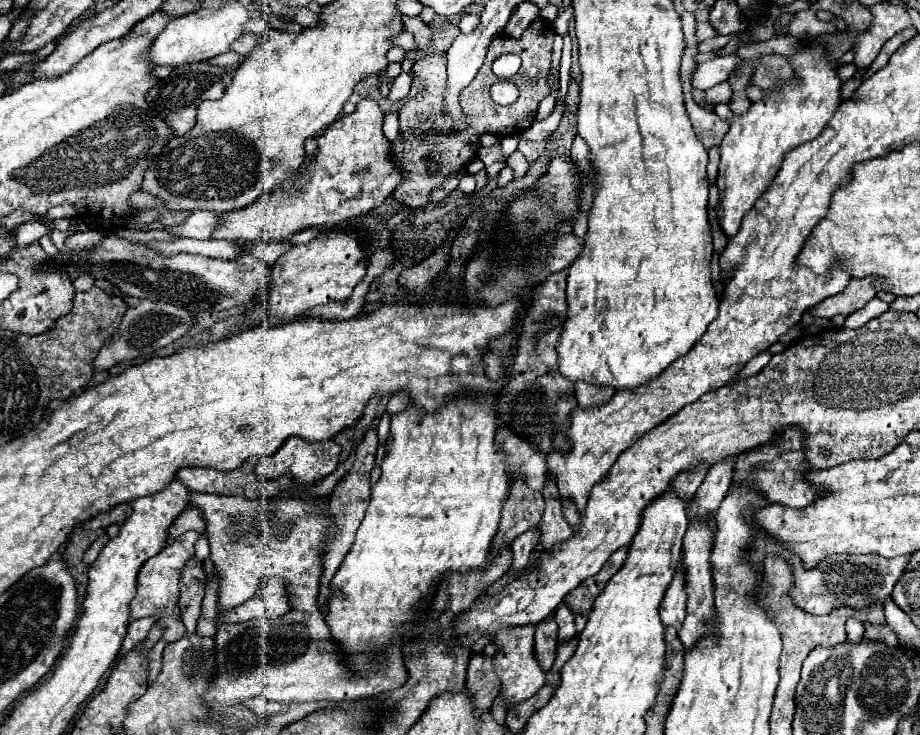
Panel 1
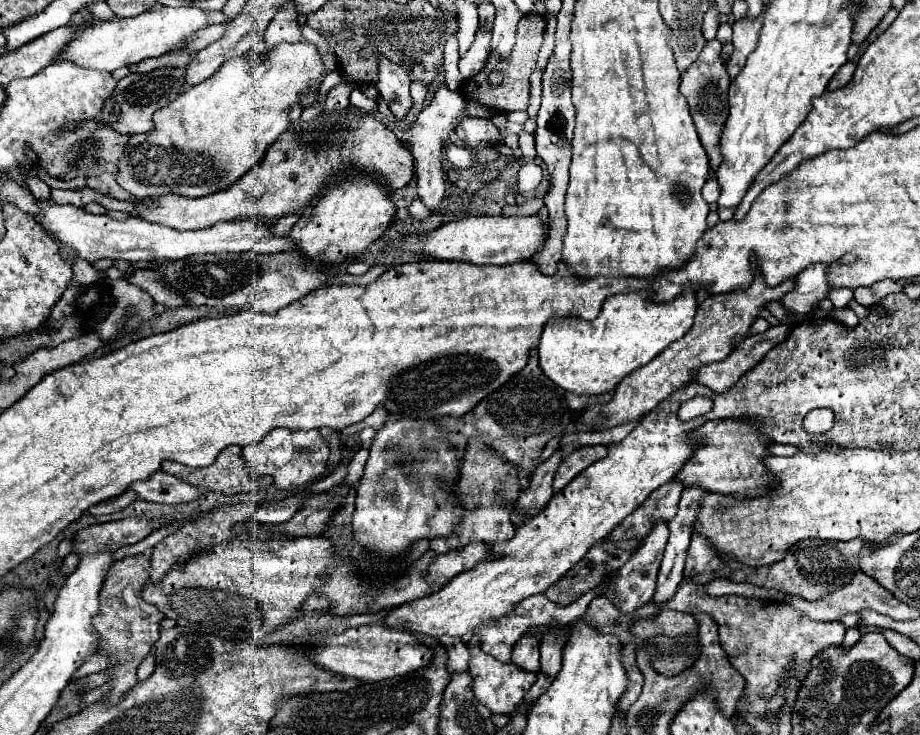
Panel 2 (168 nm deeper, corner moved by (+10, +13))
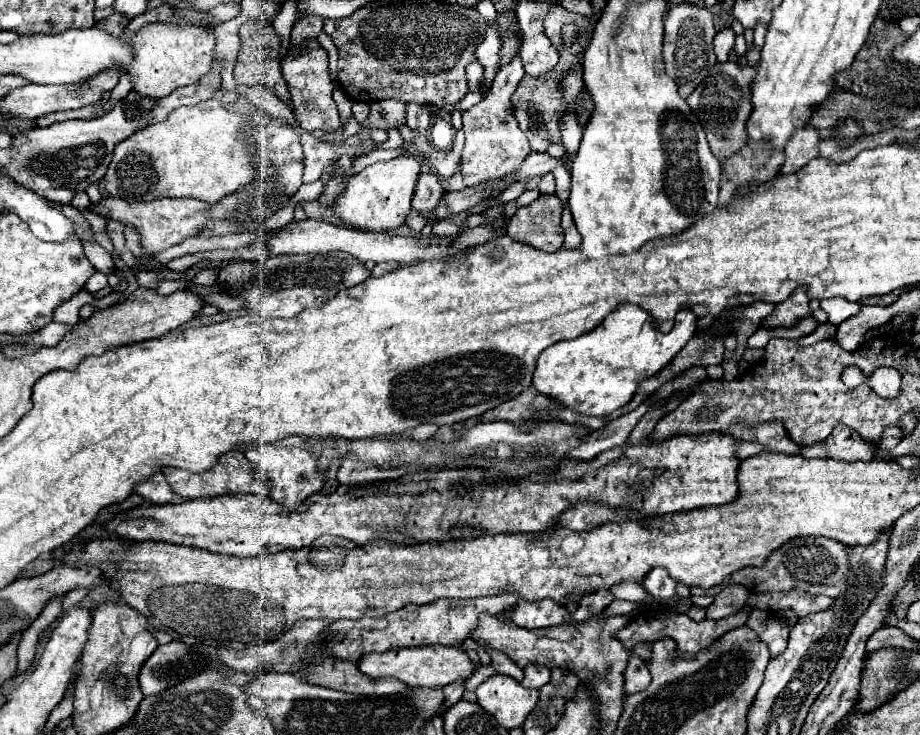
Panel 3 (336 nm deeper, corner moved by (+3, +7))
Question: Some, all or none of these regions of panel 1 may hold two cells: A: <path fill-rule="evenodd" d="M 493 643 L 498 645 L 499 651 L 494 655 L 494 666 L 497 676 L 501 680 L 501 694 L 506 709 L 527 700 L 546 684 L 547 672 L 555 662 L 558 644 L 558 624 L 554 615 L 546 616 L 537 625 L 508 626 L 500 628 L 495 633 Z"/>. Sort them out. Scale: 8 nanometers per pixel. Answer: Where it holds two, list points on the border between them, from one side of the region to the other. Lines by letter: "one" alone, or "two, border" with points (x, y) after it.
A: two, border (536, 625), (533, 635), (534, 655), (538, 664), (546, 672)

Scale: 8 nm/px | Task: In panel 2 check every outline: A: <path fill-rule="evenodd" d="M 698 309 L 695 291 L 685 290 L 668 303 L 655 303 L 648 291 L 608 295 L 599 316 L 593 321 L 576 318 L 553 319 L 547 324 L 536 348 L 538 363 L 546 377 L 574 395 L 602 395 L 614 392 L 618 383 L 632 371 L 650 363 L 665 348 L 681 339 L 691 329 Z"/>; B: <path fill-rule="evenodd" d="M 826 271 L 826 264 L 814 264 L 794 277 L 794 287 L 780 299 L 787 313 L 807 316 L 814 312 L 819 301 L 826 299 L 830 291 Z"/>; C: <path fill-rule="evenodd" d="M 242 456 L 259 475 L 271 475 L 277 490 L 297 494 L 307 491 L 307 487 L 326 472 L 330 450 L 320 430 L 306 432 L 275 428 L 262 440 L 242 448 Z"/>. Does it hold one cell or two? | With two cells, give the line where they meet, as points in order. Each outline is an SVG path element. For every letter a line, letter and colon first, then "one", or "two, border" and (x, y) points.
A: one
B: one
C: one

